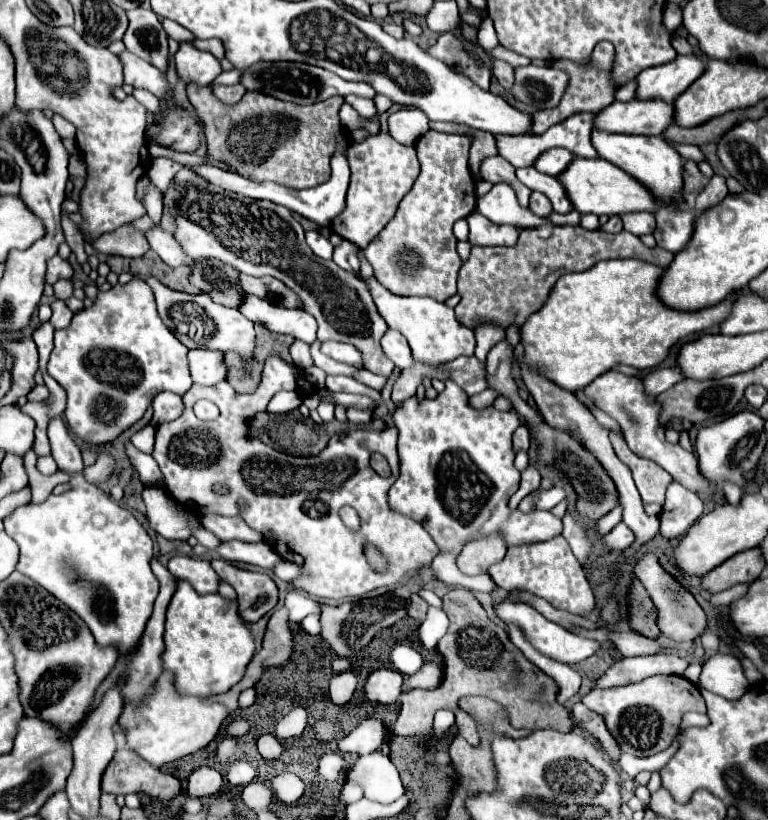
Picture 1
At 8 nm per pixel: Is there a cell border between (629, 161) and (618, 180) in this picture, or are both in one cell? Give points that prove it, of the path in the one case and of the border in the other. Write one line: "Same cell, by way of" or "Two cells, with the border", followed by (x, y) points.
Two cells, with the border (598, 157), (611, 162), (617, 168), (623, 169), (629, 176), (632, 176), (645, 186), (651, 193), (651, 196), (654, 196), (657, 208)

